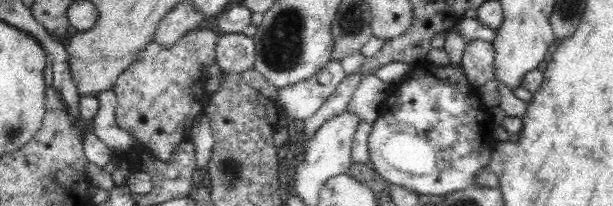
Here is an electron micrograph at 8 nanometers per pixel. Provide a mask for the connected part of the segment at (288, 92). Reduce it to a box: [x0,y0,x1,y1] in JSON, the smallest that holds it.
[276,60,348,126]

